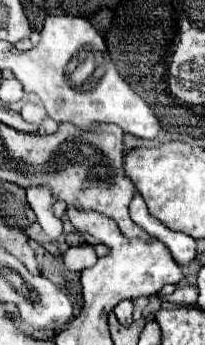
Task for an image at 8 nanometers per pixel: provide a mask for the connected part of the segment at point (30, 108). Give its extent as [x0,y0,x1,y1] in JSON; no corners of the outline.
[21,102,47,124]

